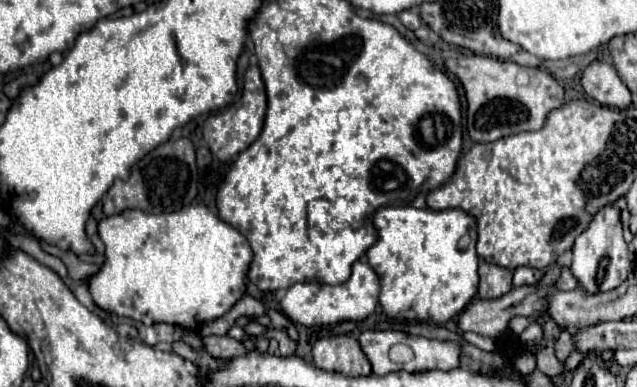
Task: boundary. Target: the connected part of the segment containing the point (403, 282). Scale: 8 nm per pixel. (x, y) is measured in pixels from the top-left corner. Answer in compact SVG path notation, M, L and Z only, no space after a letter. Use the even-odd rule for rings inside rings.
M381 207L375 213L375 227L377 241L367 249L367 259L381 279L379 305L389 319L447 323L469 305L478 289L477 263L480 259L475 253L475 219L471 215L461 209L433 211L415 207ZM465 235L469 235L469 241L461 241Z

